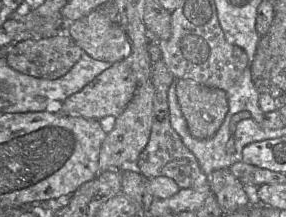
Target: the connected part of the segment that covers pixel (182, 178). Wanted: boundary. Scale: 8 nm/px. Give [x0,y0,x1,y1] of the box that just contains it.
[135,58,209,190]

